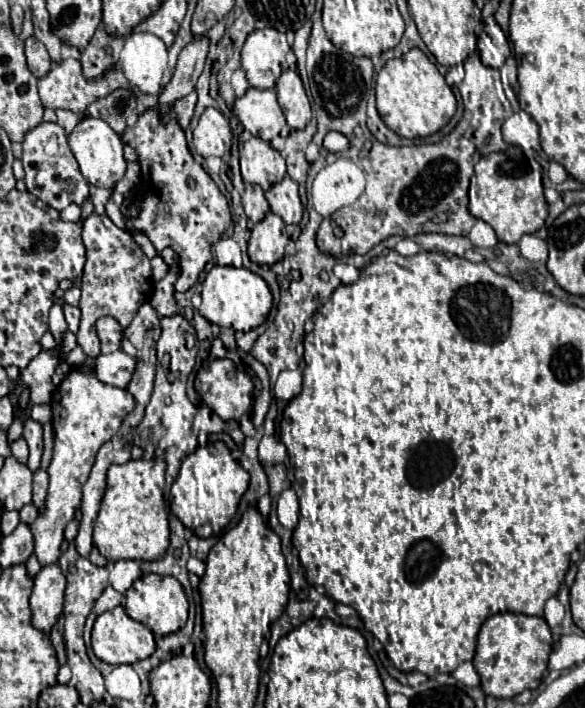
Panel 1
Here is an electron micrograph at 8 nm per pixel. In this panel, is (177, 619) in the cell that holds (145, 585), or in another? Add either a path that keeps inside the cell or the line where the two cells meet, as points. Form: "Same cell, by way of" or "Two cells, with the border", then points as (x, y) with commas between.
Same cell, by way of (164, 600)

